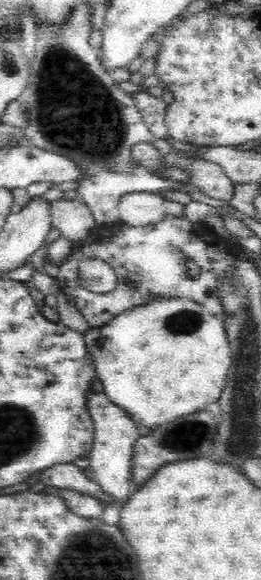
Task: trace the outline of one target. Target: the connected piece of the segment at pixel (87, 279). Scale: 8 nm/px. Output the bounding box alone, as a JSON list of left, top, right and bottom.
[78,260,118,294]

